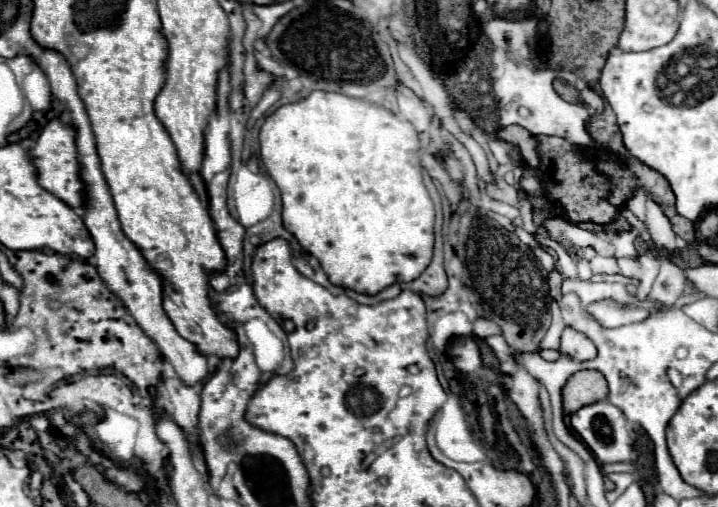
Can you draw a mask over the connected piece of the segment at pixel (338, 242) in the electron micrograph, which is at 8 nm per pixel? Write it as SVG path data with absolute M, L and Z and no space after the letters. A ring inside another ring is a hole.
M320 90L312 92L310 96L306 96L300 102L280 106L274 114L270 114L264 120L264 124L260 128L260 158L266 166L266 172L272 176L272 180L280 188L284 228L298 238L298 242L302 244L302 248L306 252L310 252L312 256L316 256L320 260L320 264L332 284L342 286L342 288L352 288L362 294L378 294L378 290L384 290L386 286L390 286L394 282L412 282L430 264L432 244L434 244L434 232L432 232L434 204L426 192L426 186L422 180L420 158L414 156L416 150L418 150L418 136L416 136L416 130L412 128L412 124L400 124L394 118L394 114L384 108L374 108L358 98L348 98L348 96L336 94L336 92L320 92Z

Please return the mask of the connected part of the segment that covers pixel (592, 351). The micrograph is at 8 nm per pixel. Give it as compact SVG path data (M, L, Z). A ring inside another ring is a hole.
M564 328L560 352L566 356L572 356L574 360L580 360L580 362L596 358L596 346L592 344L592 340L574 328Z

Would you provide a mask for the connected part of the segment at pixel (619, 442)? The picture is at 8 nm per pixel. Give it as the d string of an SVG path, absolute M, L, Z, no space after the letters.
M600 400L600 402L594 402L594 404L580 408L572 416L570 426L582 438L582 442L588 444L588 448L592 450L592 454L596 456L596 460L600 464L604 464L604 462L628 462L630 460L632 438L630 438L630 432L626 428L626 416L622 414L622 410L618 410L608 400Z

